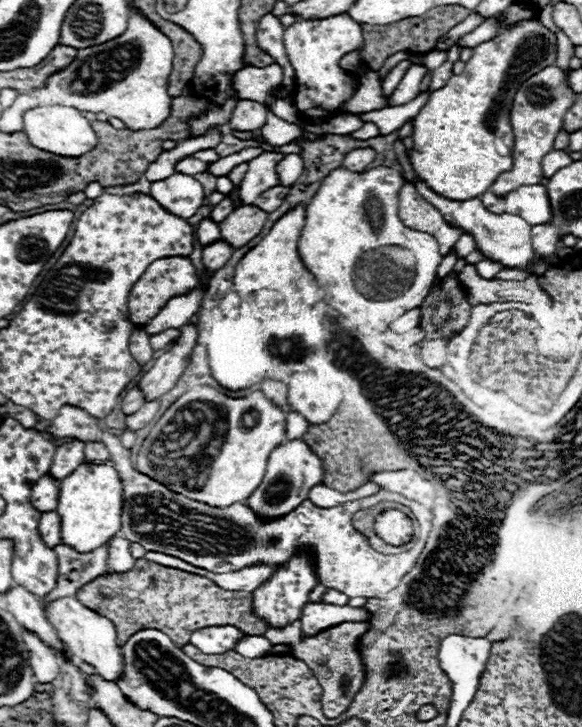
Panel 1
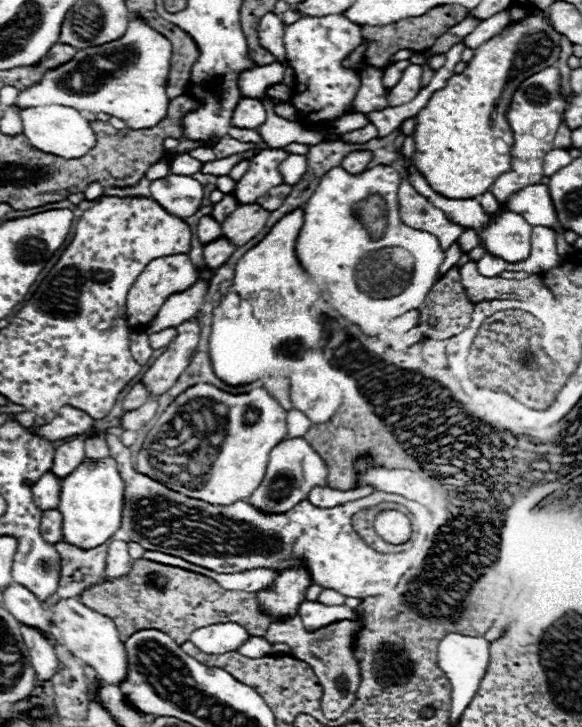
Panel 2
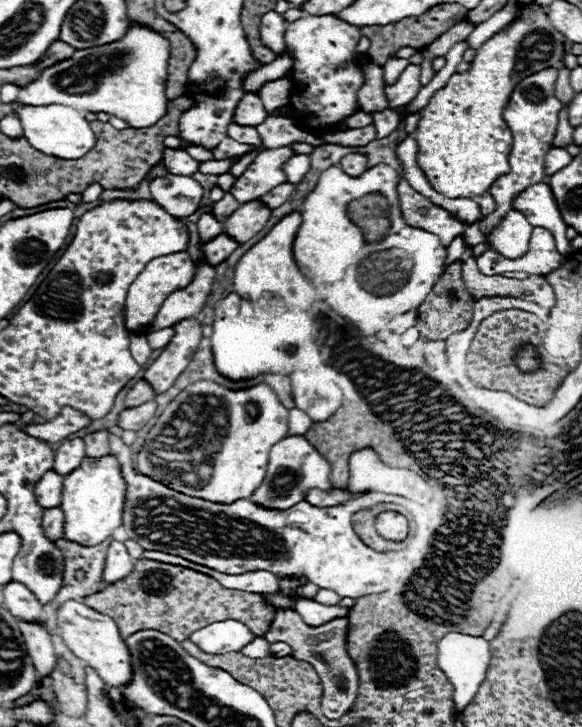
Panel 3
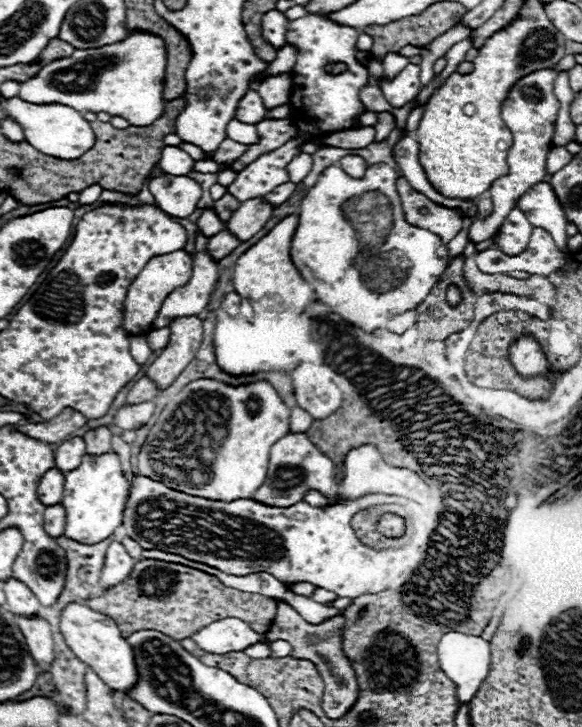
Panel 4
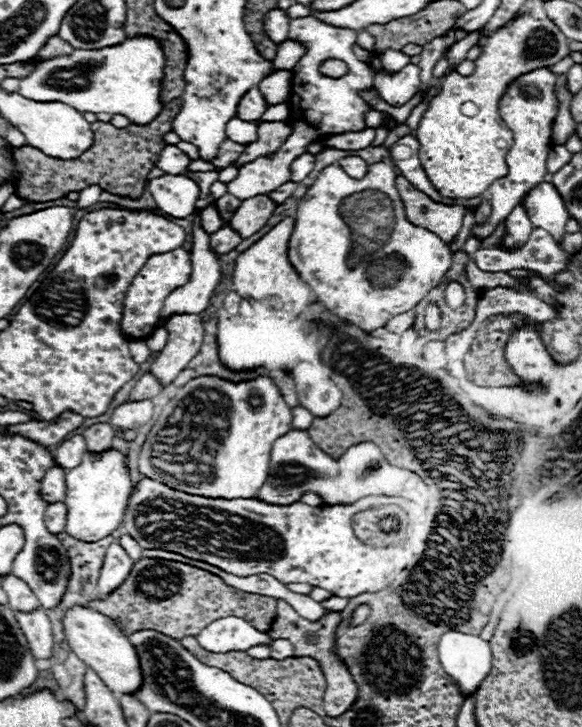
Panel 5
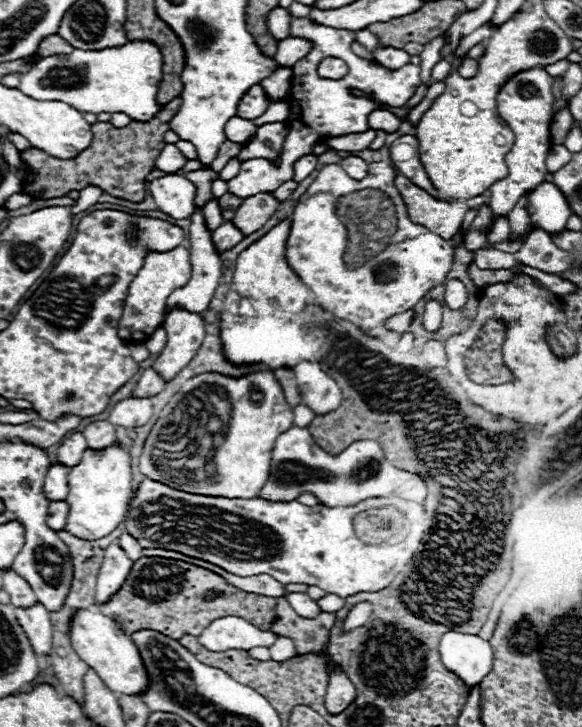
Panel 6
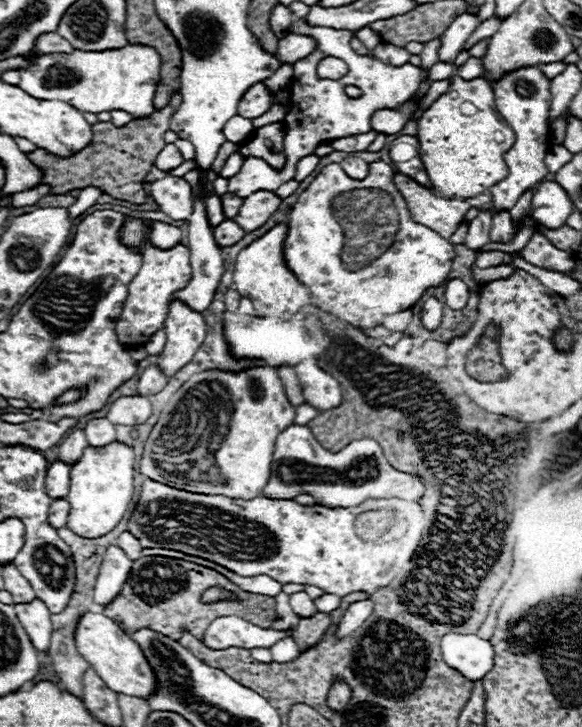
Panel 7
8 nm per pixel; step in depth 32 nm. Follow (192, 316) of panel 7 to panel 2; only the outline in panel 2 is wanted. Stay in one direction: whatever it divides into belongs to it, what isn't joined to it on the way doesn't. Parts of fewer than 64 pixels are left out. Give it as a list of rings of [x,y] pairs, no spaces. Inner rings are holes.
[[[196,320],[182,322],[176,328],[176,332],[178,332],[176,338],[166,346],[164,354],[156,358],[156,362],[148,368],[148,372],[142,378],[142,382],[148,386],[152,396],[160,396],[168,392],[176,384],[180,374],[186,370],[186,366],[190,364],[196,352],[200,340],[198,322]]]

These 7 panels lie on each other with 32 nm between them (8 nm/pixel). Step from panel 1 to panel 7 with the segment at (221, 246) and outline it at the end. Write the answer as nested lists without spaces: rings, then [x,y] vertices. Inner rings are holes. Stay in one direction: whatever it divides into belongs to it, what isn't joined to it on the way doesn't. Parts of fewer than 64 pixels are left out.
[[[228,218],[214,228],[214,236],[216,236],[216,242],[218,242],[220,246],[234,244],[234,242],[238,242],[244,234],[246,234],[246,232],[244,232],[234,220],[228,220]]]

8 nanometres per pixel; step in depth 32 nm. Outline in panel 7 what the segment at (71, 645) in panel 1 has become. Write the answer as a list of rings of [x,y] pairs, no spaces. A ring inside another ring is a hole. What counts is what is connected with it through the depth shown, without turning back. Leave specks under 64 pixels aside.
[[[86,612],[80,618],[80,628],[76,628],[76,646],[110,690],[144,700],[156,692],[156,674],[142,654],[142,648],[108,616],[100,612]]]

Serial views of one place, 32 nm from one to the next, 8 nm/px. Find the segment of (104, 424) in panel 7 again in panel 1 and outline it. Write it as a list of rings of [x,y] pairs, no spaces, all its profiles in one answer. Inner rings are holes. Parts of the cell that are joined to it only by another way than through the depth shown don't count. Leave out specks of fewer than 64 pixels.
[[[86,442],[84,456],[86,456],[86,460],[92,462],[92,464],[102,464],[104,460],[110,458],[108,448],[106,448],[102,442]]]

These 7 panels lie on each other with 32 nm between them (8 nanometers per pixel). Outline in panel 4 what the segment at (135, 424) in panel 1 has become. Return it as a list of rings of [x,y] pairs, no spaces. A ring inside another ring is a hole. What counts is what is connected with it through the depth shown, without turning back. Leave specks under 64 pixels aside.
[[[152,400],[142,404],[126,404],[122,406],[114,416],[114,426],[120,426],[122,430],[136,430],[144,426],[154,414]]]

